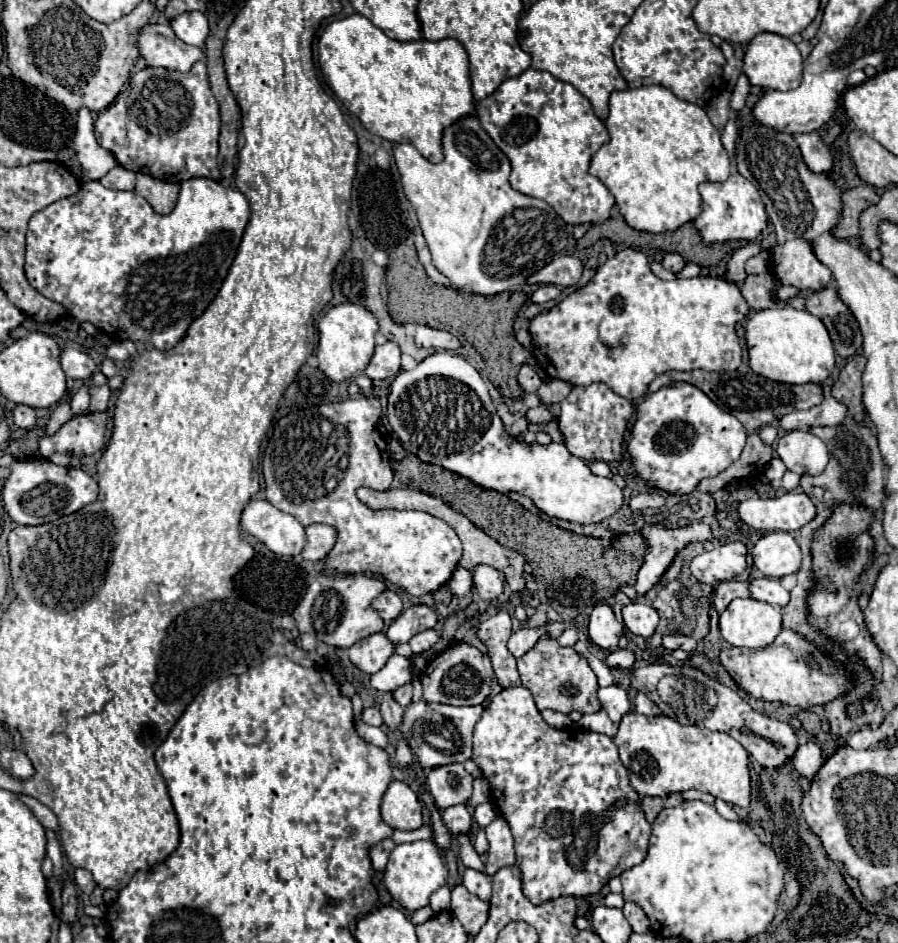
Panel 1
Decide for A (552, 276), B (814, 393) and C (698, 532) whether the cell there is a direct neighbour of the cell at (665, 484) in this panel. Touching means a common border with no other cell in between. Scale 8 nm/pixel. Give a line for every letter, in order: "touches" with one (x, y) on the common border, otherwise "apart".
A: apart
B: touches (714, 402)
C: apart

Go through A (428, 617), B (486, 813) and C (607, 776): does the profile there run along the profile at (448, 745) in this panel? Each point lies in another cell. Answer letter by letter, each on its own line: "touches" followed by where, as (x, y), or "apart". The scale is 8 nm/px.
A: apart
B: apart
C: touches (472, 733)

